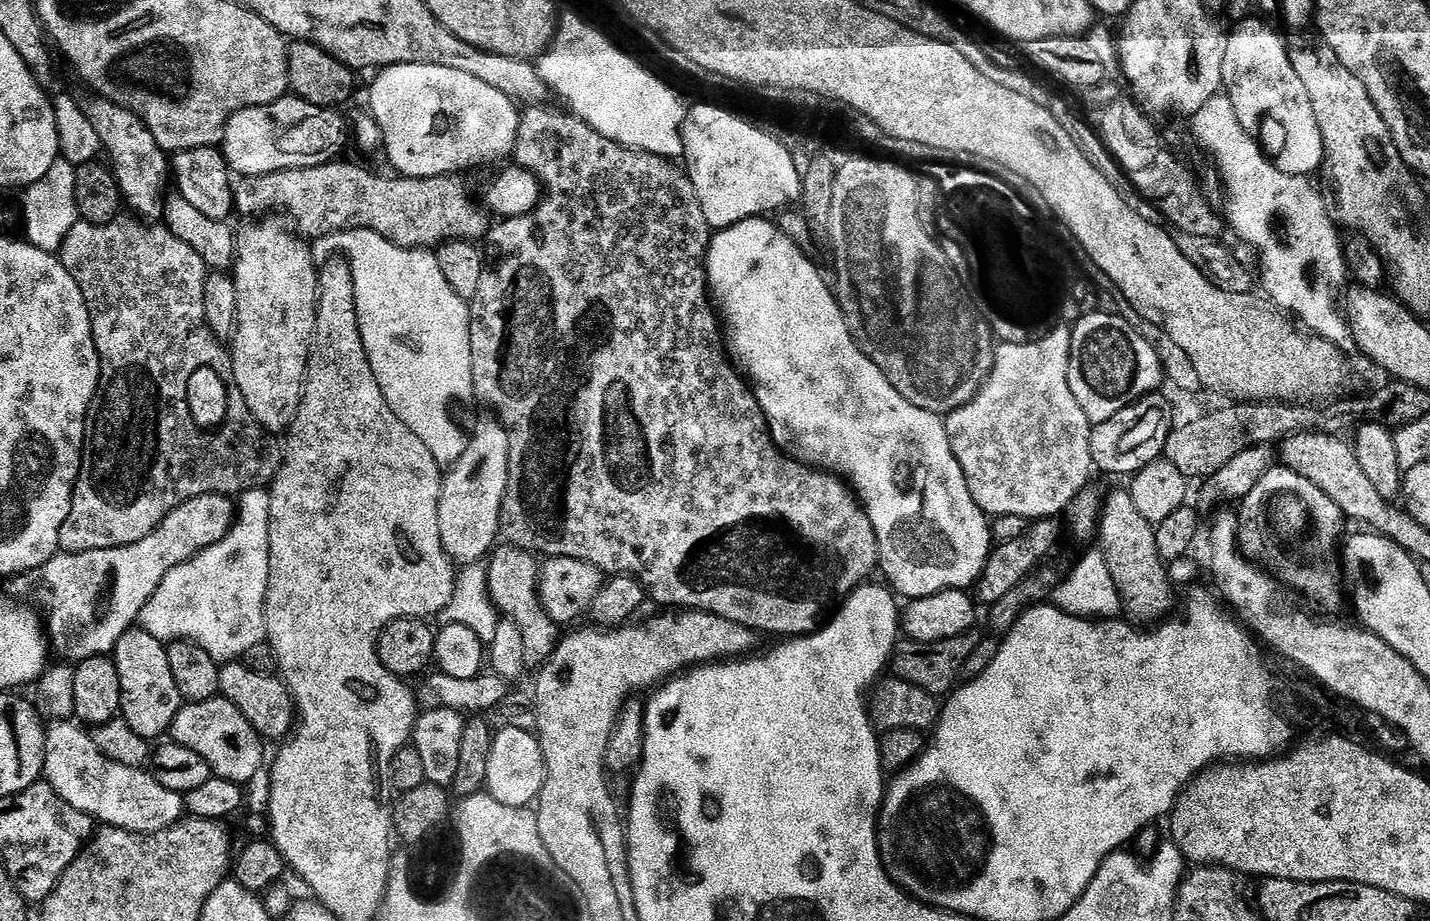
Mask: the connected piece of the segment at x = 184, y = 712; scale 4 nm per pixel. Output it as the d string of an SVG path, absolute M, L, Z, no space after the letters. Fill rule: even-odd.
M217 698L198 704L185 703L174 718L170 736L175 743L188 747L194 754L204 758L213 774L241 786L248 786L264 764L265 741L238 706L227 699Z

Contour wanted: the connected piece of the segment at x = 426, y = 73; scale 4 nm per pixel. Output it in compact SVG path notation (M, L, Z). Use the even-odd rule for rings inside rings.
M434 64L390 65L380 68L375 76L372 96L376 105L371 105L370 111L384 135L383 151L388 152L388 160L400 176L430 178L464 174L467 168L480 168L515 153L521 113L506 94L486 85L481 78Z

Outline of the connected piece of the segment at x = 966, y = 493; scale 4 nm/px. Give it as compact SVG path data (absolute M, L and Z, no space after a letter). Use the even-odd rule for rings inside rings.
M755 218L738 221L729 228L719 229L713 235L712 242L708 246L708 291L713 305L718 309L718 319L722 325L726 351L737 369L754 385L756 397L766 414L768 429L774 442L782 449L785 456L792 457L799 464L806 464L809 468L818 468L832 473L833 476L839 476L860 497L860 502L878 538L879 571L881 573L884 571L884 576L889 581L884 580L901 597L908 596L907 598L912 600L920 600L924 596L936 595L948 589L971 589L979 581L982 570L986 566L988 555L994 547L994 539L992 540L992 528L988 525L989 517L971 497L966 476L951 449L951 440L947 437L945 421L933 412L922 410L906 398L902 398L902 394L894 390L890 378L886 378L886 374L882 374L882 370L878 370L878 366L874 366L874 362L866 358L866 354L857 346L855 338L850 334L848 323L840 309L840 301L836 299L829 281L827 284L820 277L819 270L808 261L807 254L782 229L775 228L770 220Z

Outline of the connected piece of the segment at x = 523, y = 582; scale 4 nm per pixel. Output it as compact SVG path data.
M504 542L491 553L488 572L488 590L492 601L500 612L505 608L516 608L520 617L516 619L523 632L524 645L526 646L526 665L529 669L536 670L547 664L553 655L549 654L548 648L552 647L552 628L548 628L551 618L544 620L547 613L541 607L538 595L538 560L533 553L524 552L513 544Z

